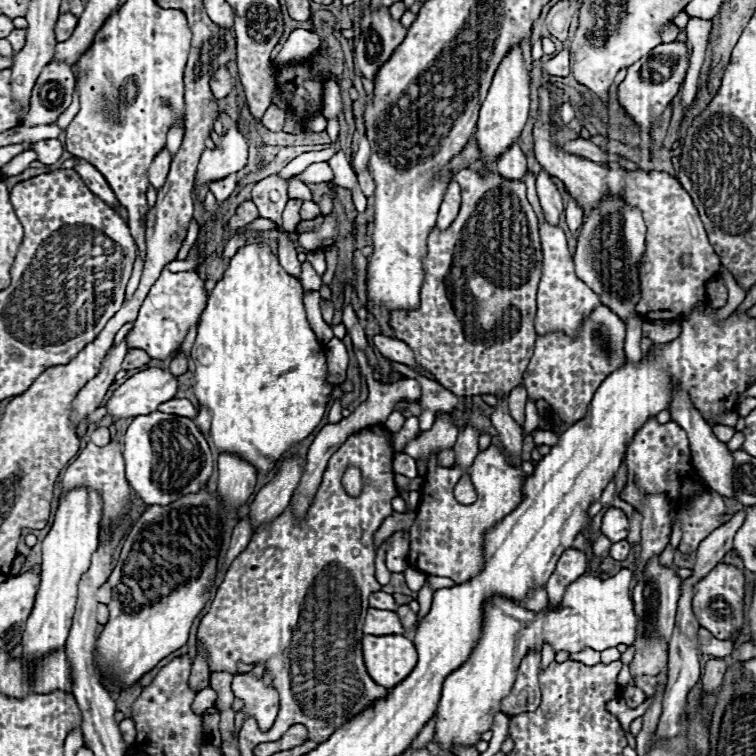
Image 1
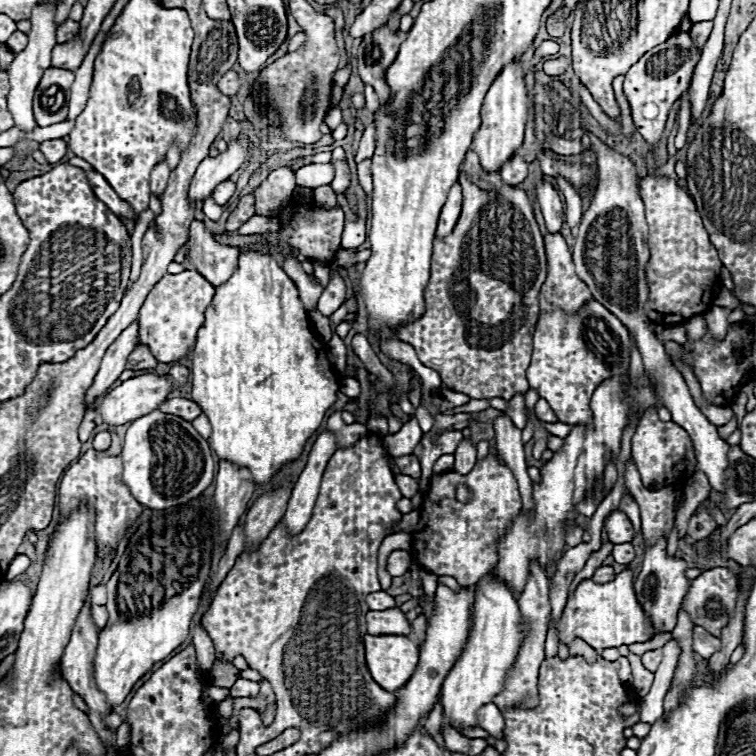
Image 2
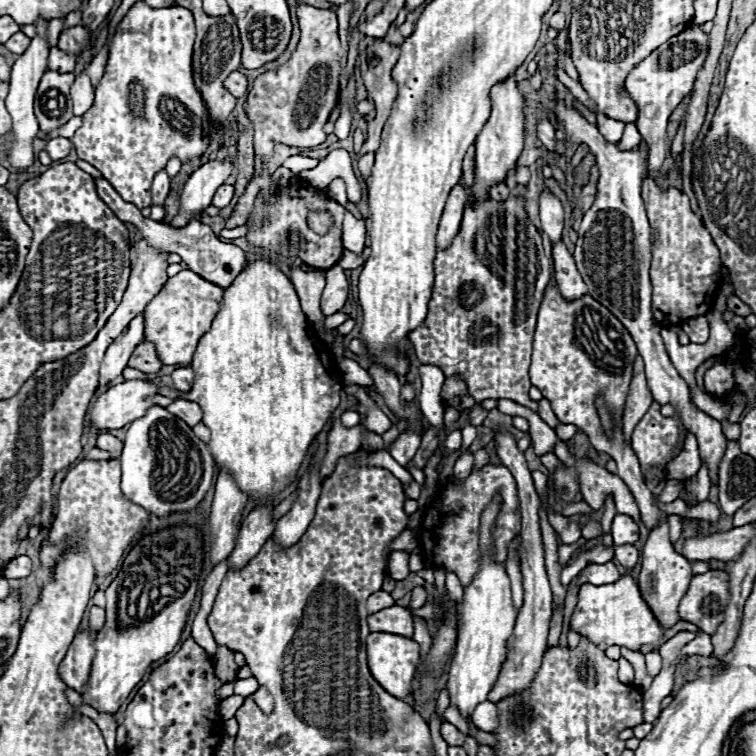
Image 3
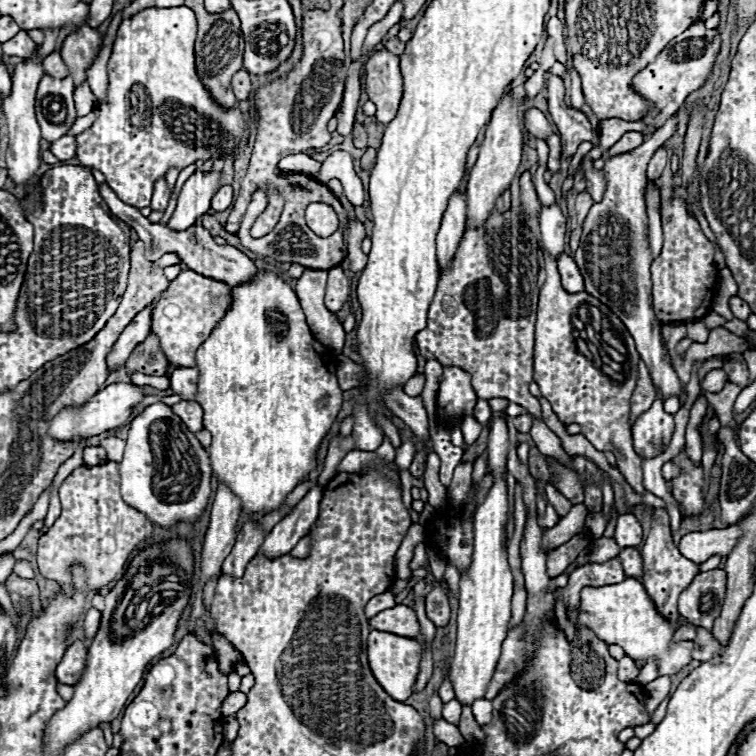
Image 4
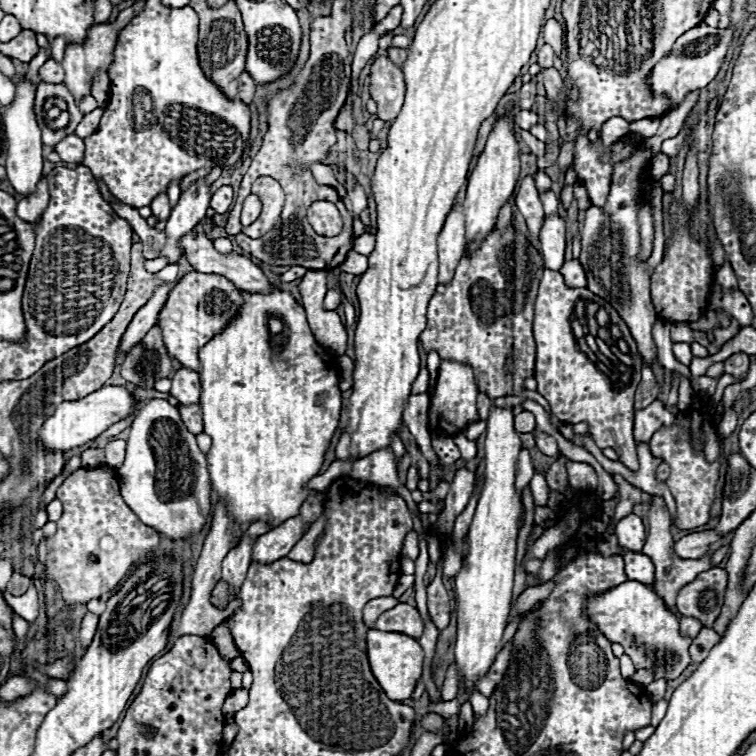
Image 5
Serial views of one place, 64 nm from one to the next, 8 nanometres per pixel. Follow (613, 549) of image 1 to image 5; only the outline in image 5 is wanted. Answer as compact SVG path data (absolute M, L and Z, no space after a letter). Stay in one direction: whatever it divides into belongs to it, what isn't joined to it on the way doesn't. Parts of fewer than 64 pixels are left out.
M626 552L624 554L624 562L626 562L628 580L636 580L636 582L642 582L646 586L652 586L656 582L654 564L652 564L652 560L646 554Z

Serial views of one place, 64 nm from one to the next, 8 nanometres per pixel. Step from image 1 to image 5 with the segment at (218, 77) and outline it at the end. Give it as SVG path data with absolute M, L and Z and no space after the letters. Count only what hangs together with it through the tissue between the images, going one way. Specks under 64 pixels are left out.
M244 72L244 74L240 76L238 98L240 98L240 100L244 100L246 104L250 104L250 102L252 102L252 98L254 98L254 92L256 92L256 82L254 82L254 78L252 78L248 72Z

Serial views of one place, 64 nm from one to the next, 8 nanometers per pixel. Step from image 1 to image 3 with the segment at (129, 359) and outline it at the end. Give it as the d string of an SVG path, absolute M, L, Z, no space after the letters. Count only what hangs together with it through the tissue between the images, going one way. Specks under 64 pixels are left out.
M142 342L136 346L134 354L128 360L130 368L142 370L146 374L158 374L162 368L162 360L156 354L156 346L152 342Z

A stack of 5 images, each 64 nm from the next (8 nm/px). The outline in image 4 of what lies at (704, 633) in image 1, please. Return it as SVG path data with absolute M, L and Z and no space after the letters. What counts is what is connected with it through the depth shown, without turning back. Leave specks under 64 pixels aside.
M626 578L620 584L602 588L584 588L578 608L578 624L592 628L604 642L622 646L632 660L646 662L650 656L658 658L660 676L672 676L682 670L690 662L690 652L694 648L694 641L672 642L674 624L656 610L654 600L636 578Z

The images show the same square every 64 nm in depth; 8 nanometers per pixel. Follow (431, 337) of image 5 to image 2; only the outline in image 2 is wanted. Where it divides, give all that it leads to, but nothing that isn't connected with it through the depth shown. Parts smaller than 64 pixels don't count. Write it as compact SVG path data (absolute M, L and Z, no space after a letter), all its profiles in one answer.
M460 174L458 182L464 192L464 206L454 232L446 238L434 240L430 282L426 286L426 312L414 324L398 330L402 342L416 348L420 362L438 370L442 382L472 398L504 398L528 392L526 370L532 354L532 334L538 320L538 294L548 274L542 234L534 220L530 202L524 190L516 186L502 186L500 194L480 190Z

